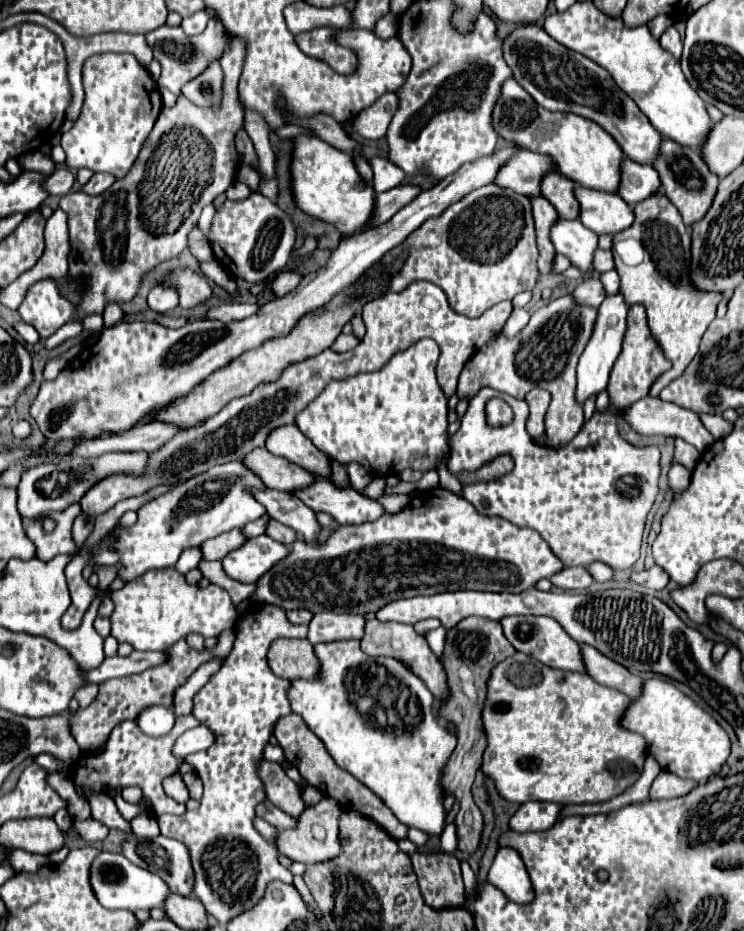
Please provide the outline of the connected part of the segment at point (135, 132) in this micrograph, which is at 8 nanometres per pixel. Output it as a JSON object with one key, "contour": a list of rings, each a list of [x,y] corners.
{"contour":[[[96,54],[88,58],[82,82],[86,90],[82,114],[60,140],[66,152],[66,166],[70,170],[90,168],[92,172],[110,172],[122,178],[134,164],[162,110],[158,86],[132,54]]]}

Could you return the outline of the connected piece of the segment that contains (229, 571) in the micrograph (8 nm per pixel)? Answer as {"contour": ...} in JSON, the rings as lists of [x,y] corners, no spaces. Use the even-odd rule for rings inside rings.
{"contour":[[[266,534],[250,538],[238,550],[232,550],[224,560],[222,568],[228,578],[238,582],[258,582],[276,562],[288,554],[288,548]]]}

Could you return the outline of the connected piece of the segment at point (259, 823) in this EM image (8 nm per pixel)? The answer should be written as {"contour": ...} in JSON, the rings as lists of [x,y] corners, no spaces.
{"contour":[[[256,816],[256,818],[254,818],[254,824],[256,824],[256,830],[258,830],[266,840],[272,842],[272,840],[276,838],[276,832],[278,832],[278,830],[276,830],[274,826],[270,826],[266,820],[262,820],[262,818]]]}

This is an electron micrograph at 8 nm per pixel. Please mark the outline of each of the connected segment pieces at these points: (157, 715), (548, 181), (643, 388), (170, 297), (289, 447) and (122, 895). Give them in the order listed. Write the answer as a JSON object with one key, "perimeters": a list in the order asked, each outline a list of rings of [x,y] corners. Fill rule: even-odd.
{"perimeters":[[[[148,706],[148,710],[142,710],[136,718],[136,724],[140,730],[148,736],[164,736],[172,730],[176,720],[176,714],[166,706]]],[[[552,172],[552,174],[544,174],[544,182],[540,182],[540,186],[542,186],[542,196],[550,200],[550,204],[558,210],[560,218],[566,218],[566,220],[578,218],[580,206],[578,206],[578,200],[574,198],[572,180],[564,178],[558,172]]],[[[634,304],[628,312],[628,330],[624,336],[624,344],[622,344],[622,352],[612,368],[610,374],[610,384],[608,384],[608,394],[610,394],[610,404],[618,406],[618,408],[626,408],[632,402],[640,400],[648,395],[650,386],[654,384],[654,380],[664,374],[666,370],[670,370],[670,362],[664,356],[664,352],[660,350],[656,338],[652,336],[650,328],[648,328],[648,320],[646,320],[646,310],[642,304]]],[[[154,286],[148,294],[148,306],[154,310],[154,312],[168,312],[172,308],[178,306],[178,296],[174,290],[168,290],[168,288],[162,288],[162,286]]],[[[294,424],[278,426],[276,430],[272,430],[272,434],[268,434],[266,438],[266,450],[276,456],[288,458],[290,462],[316,476],[330,476],[330,458],[324,452],[316,450],[316,446],[312,446],[312,442],[308,442],[308,438],[304,438],[304,434],[300,434]]],[[[100,852],[92,866],[90,866],[90,882],[92,882],[92,890],[96,892],[98,902],[104,908],[110,910],[150,910],[150,908],[162,908],[166,896],[170,894],[168,886],[164,884],[162,878],[158,878],[156,874],[132,864],[126,856],[122,854],[112,854],[112,852]]]]}

